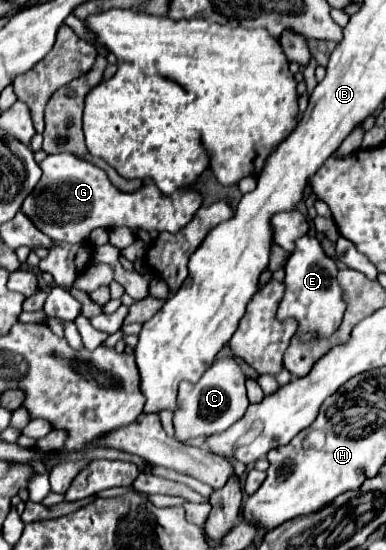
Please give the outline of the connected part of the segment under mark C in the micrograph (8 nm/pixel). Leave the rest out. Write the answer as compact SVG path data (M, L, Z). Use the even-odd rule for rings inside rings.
M218 358L204 374L202 378L192 384L192 382L182 382L178 390L178 410L174 410L174 430L176 438L180 442L188 438L198 438L198 436L210 436L224 432L230 428L240 416L244 416L246 408L250 406L248 396L246 396L246 374L242 372L240 364L236 358Z

